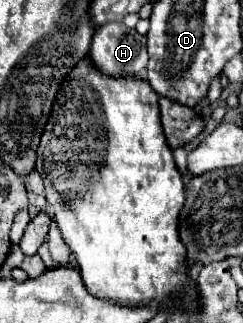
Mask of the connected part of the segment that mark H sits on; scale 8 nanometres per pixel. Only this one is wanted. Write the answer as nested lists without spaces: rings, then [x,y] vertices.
[[[106,23],[94,29],[90,57],[108,75],[140,75],[148,63],[146,37],[124,23]]]

